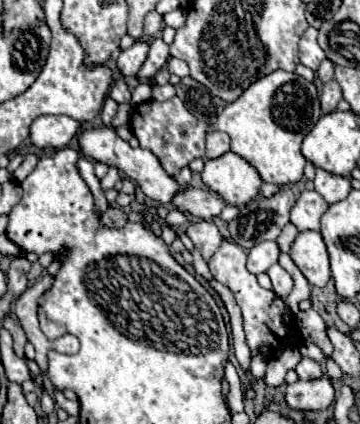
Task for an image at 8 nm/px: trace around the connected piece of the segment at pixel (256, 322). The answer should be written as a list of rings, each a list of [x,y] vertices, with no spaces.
[[[223,241],[219,251],[211,257],[209,269],[213,273],[213,277],[231,289],[231,293],[235,295],[237,305],[241,307],[243,313],[243,329],[245,329],[245,339],[247,345],[251,349],[251,355],[257,355],[259,349],[267,347],[269,353],[279,353],[285,347],[293,347],[297,345],[297,331],[293,327],[293,323],[285,321],[285,305],[283,301],[269,289],[263,289],[255,275],[251,275],[245,269],[245,261],[247,261],[247,253],[243,251],[243,247],[239,247],[237,243],[231,241]]]

